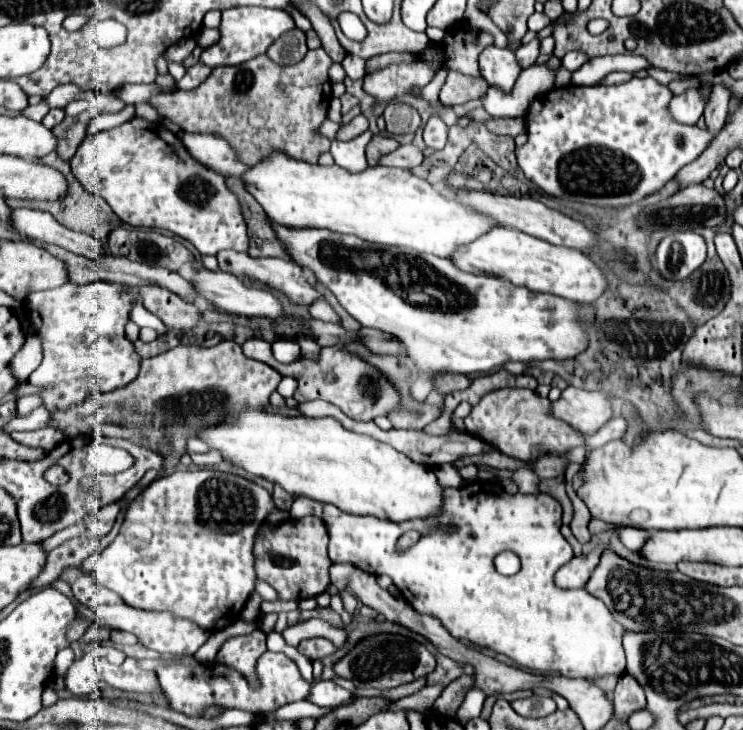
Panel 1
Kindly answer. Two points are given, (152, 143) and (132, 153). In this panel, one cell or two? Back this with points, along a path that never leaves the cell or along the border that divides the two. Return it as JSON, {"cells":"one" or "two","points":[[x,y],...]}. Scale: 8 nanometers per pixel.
{"cells":"one","points":[[140,140]]}

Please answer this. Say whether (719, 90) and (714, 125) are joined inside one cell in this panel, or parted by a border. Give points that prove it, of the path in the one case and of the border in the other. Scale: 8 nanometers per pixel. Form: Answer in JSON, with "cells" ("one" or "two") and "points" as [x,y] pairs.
{"cells":"one","points":[[717,113]]}

